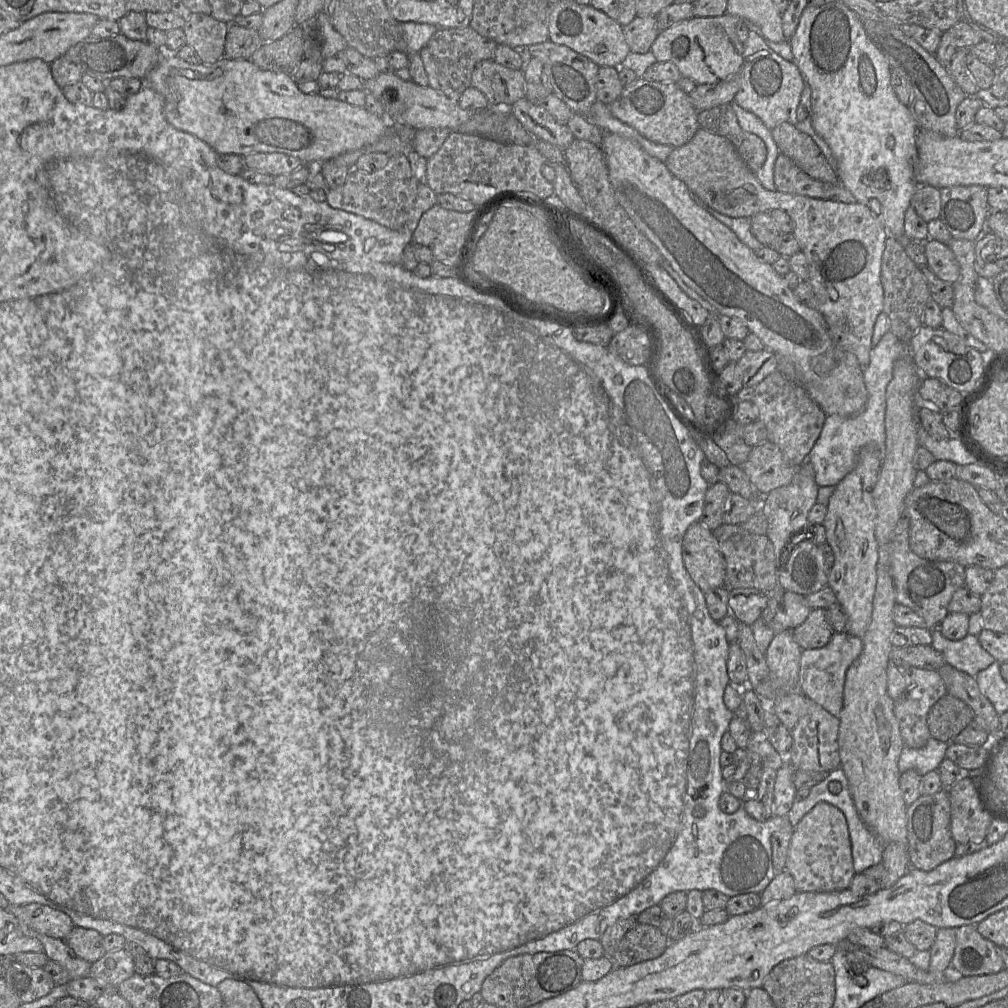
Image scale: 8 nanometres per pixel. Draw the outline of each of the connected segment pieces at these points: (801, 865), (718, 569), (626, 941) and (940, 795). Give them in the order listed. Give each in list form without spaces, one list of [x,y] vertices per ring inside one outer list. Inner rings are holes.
[[[818,803],[795,826],[785,871],[794,879],[797,892],[832,892],[848,889],[855,870],[845,815],[837,807]]]
[[[700,521],[691,524],[683,538],[684,565],[697,586],[705,593],[723,587],[726,563],[713,531]]]
[[[636,923],[617,944],[612,961],[615,967],[628,967],[655,959],[669,944],[668,937],[658,927]]]
[[[944,788],[932,795],[921,795],[907,807],[908,851],[911,867],[929,872],[955,856],[957,843],[951,834],[950,819],[949,793]]]

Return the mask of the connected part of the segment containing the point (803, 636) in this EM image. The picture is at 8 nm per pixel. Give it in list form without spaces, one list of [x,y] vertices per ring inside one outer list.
[[[812,609],[805,621],[792,630],[792,634],[802,650],[824,647],[834,634],[826,618],[826,609]]]

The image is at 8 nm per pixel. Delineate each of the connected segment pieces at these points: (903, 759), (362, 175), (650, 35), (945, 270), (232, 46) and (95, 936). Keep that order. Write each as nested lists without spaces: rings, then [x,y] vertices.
[[[930,737],[922,748],[915,749],[904,746],[898,762],[900,774],[908,770],[915,770],[923,777],[930,771],[938,770],[941,762],[945,759],[949,744]]]
[[[398,153],[390,155],[386,166],[376,172],[350,170],[343,185],[329,189],[326,201],[333,208],[363,216],[392,230],[413,234],[421,216],[436,205],[437,195],[414,176],[407,155]]]
[[[636,16],[630,24],[623,27],[623,31],[630,52],[639,54],[649,52],[660,33],[654,16]]]
[[[928,239],[924,245],[927,266],[938,278],[953,285],[960,276],[960,266],[952,250],[933,239]]]
[[[232,23],[229,25],[226,36],[224,57],[228,59],[251,59],[262,43],[258,31]]]
[[[74,926],[65,942],[78,957],[93,963],[106,952],[103,937],[95,929]]]

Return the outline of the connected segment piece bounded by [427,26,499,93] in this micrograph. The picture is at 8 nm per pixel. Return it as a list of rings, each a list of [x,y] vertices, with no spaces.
[[[468,26],[438,29],[428,41],[427,47],[442,75],[455,90],[462,93],[471,86],[471,77],[475,66],[480,61],[493,59],[498,45]]]

